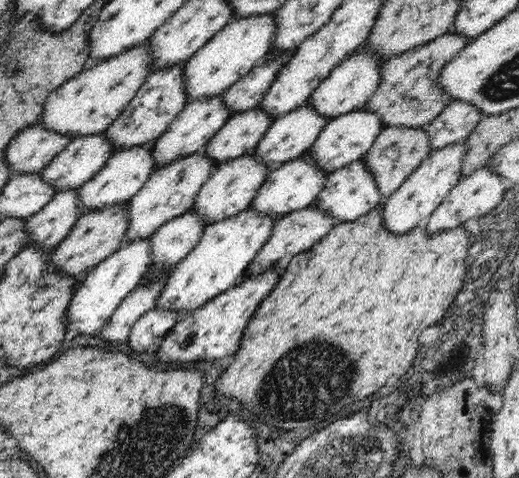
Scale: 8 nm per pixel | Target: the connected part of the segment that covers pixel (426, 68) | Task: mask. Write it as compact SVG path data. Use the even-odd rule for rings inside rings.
M449 31L425 44L414 46L404 50L402 53L386 58L381 66L381 82L375 90L365 109L375 111L385 127L387 126L427 126L433 119L437 118L447 104L452 100L451 93L439 83L441 70L459 56L459 52L465 49L472 41L471 37Z

